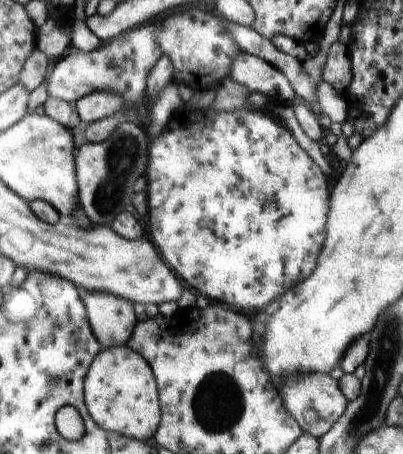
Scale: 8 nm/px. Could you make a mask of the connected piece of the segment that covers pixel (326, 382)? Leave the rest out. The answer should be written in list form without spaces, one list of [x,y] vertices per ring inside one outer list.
[[[295,374],[295,378],[287,382],[287,386],[279,388],[279,394],[283,394],[283,402],[287,402],[287,410],[295,414],[295,422],[303,426],[303,432],[315,438],[321,438],[323,432],[331,428],[331,424],[343,414],[347,406],[347,400],[339,394],[339,388],[329,374]]]

